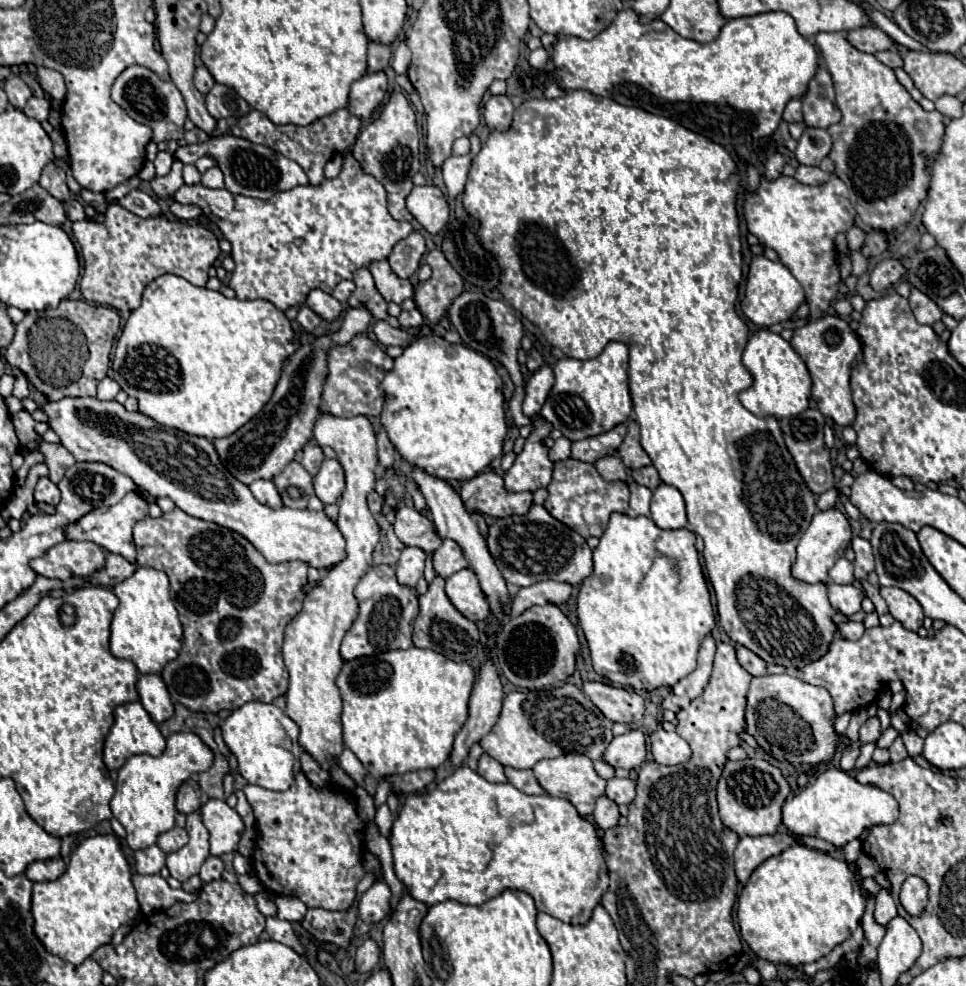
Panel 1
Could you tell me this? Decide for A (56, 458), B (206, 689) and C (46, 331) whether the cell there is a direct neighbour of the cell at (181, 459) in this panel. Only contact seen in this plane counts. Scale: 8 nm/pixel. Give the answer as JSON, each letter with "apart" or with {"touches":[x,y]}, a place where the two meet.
{"A":{"touches":[69,451]},"B":{"touches":[241,536]},"C":{"touches":[72,396]}}

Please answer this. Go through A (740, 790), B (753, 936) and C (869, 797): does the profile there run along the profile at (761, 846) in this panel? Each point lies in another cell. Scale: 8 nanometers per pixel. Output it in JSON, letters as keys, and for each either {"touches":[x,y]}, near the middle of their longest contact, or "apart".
{"A":{"touches":[760,835]},"B":{"touches":[765,860]},"C":{"touches":[790,833]}}

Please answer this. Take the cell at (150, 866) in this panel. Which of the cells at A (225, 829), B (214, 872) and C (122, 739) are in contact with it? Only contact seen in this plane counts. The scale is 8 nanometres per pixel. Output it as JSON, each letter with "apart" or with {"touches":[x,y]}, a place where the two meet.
{"A":"apart","B":"apart","C":"apart"}

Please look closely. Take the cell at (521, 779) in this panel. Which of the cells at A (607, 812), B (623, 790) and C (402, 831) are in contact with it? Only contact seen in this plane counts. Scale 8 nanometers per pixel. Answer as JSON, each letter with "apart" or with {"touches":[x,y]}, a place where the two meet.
{"A":"apart","B":"apart","C":{"touches":[523,792]}}

